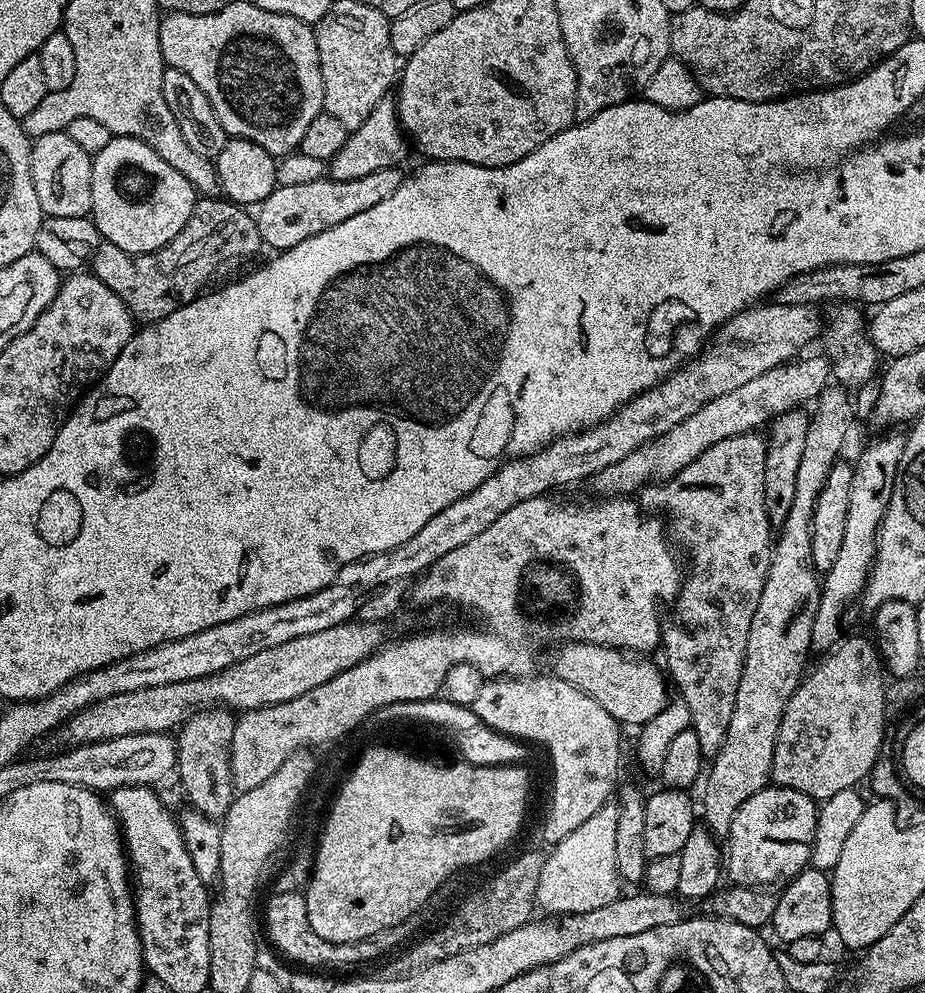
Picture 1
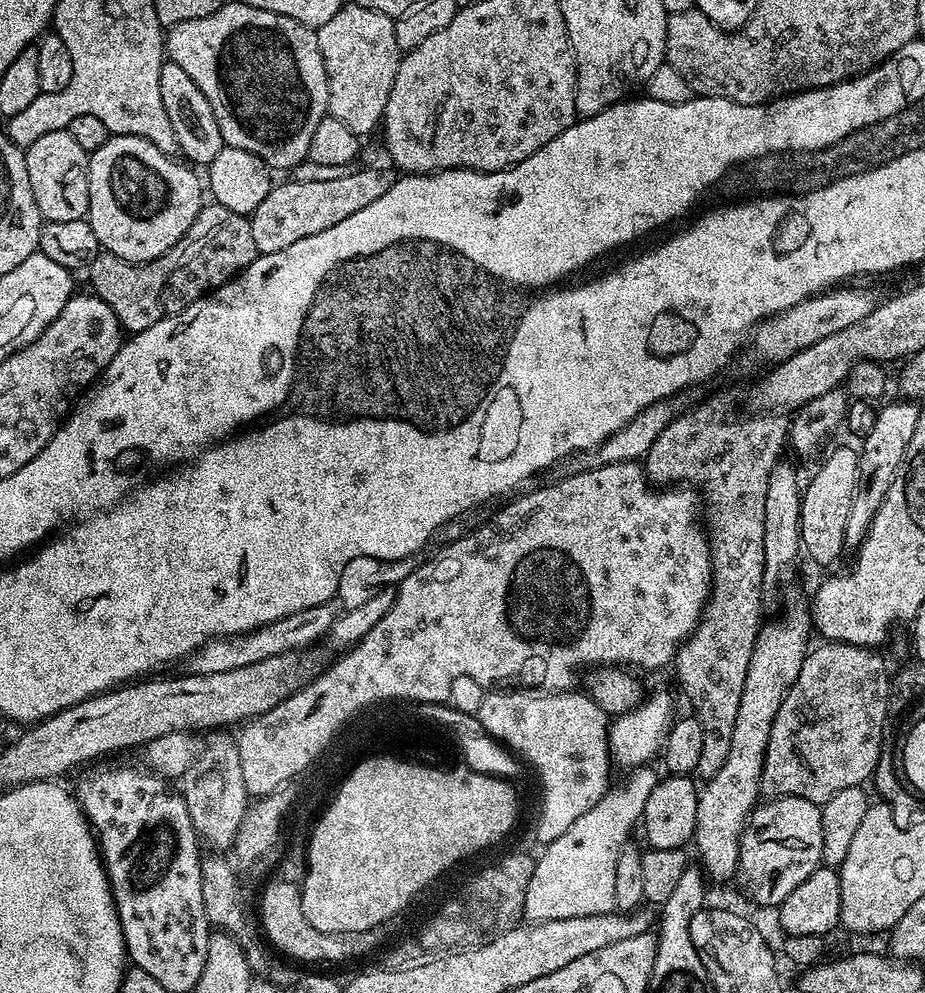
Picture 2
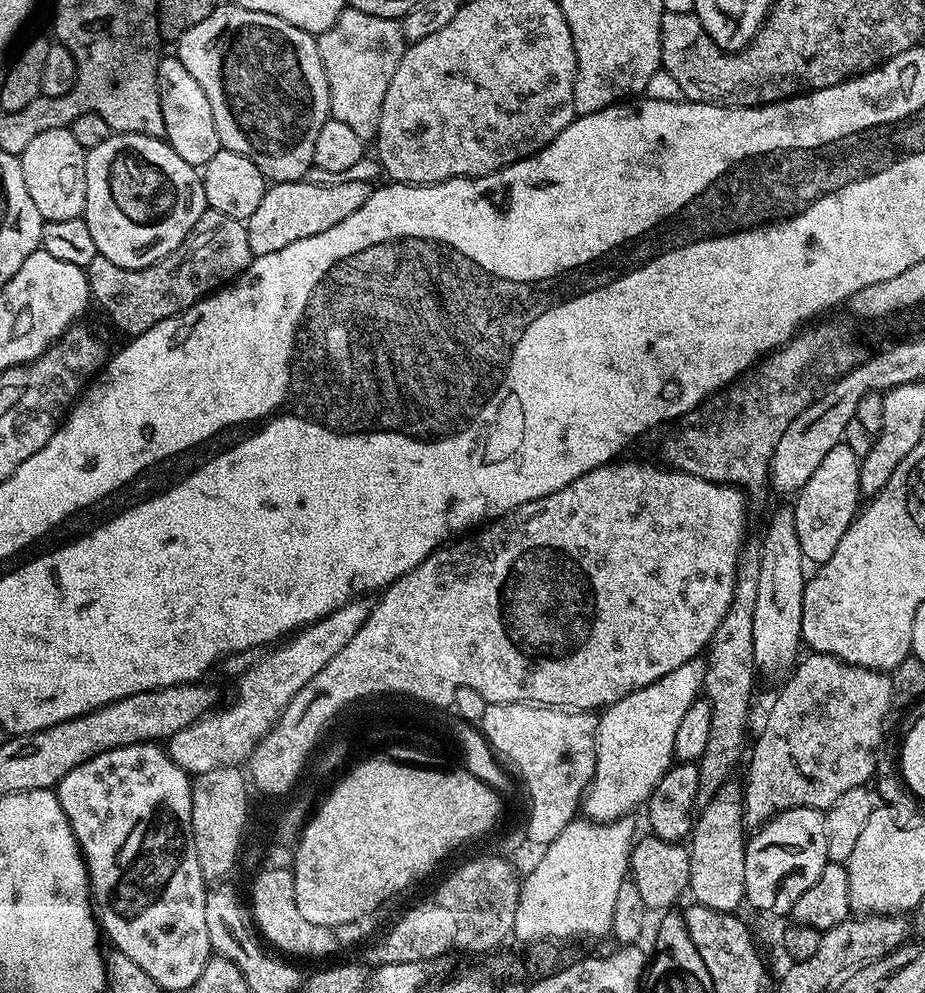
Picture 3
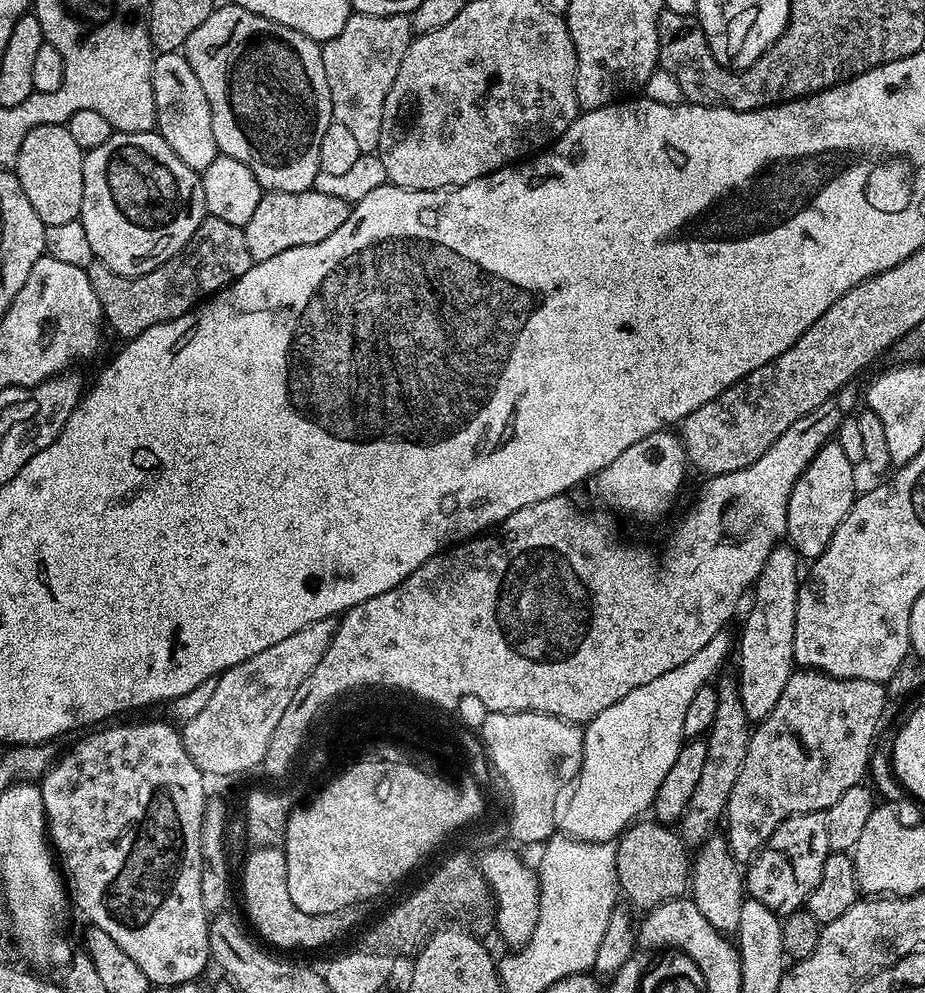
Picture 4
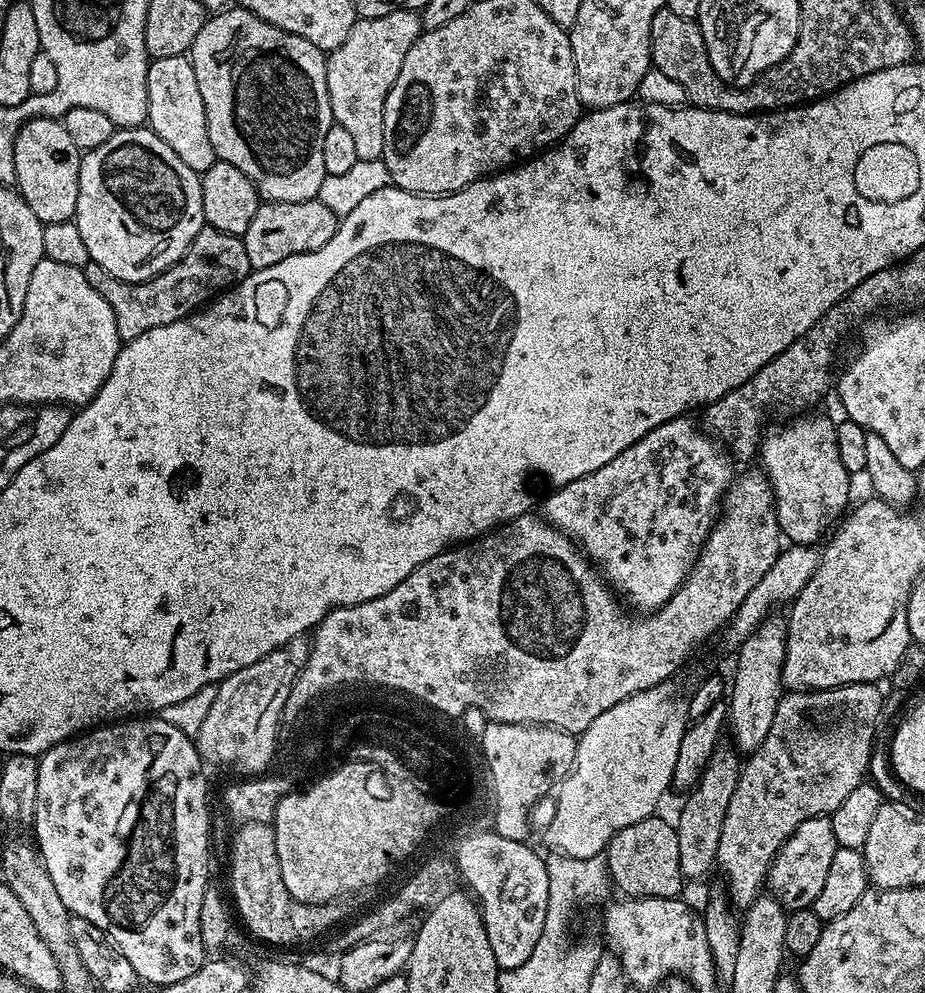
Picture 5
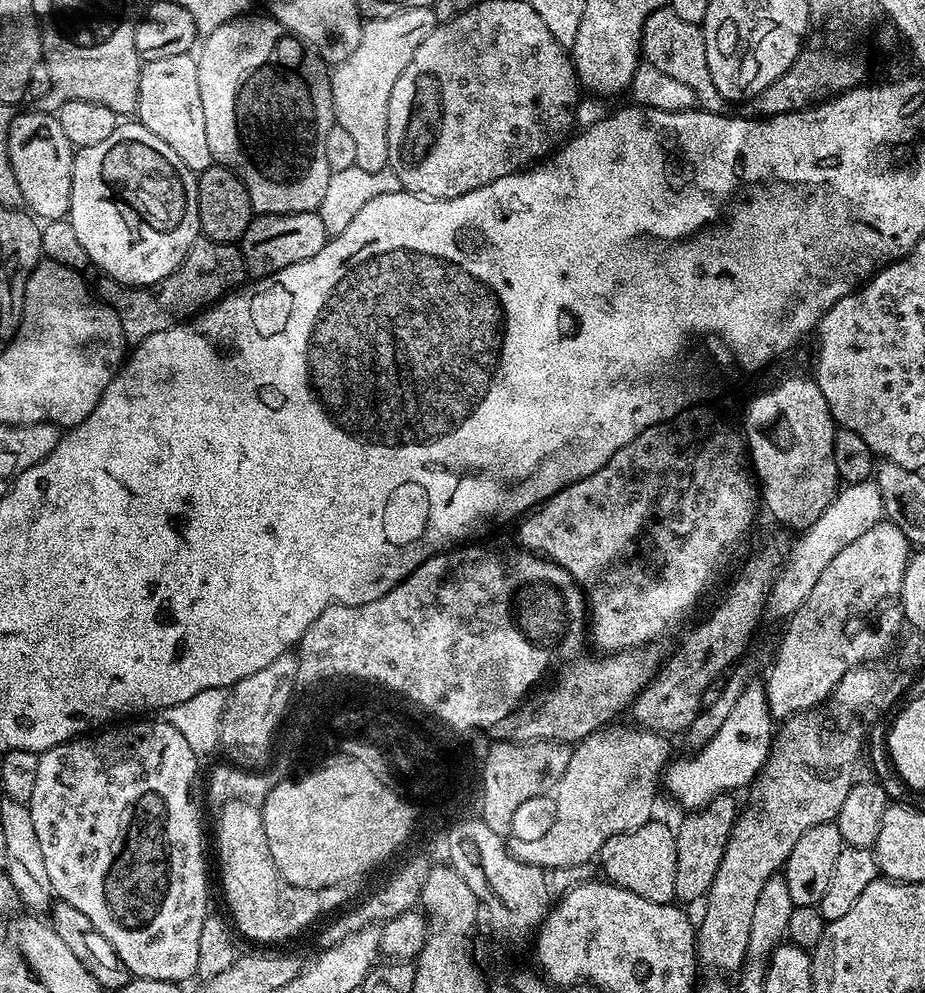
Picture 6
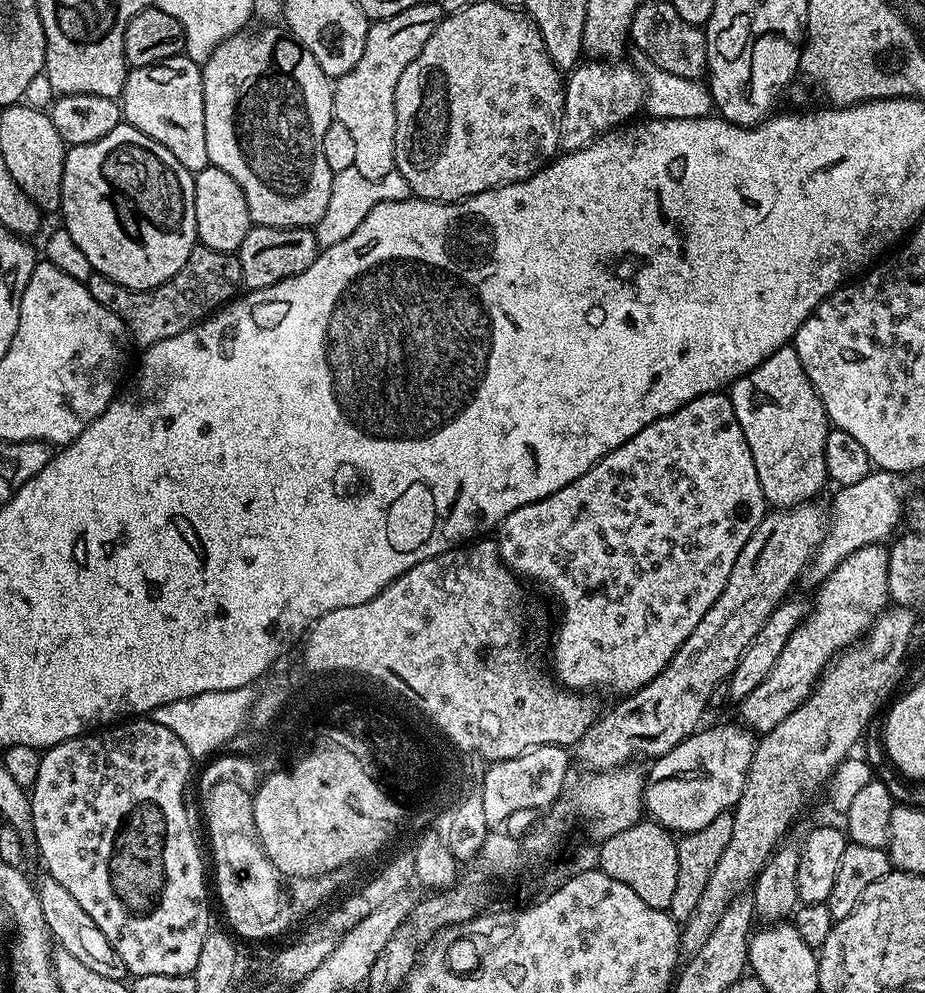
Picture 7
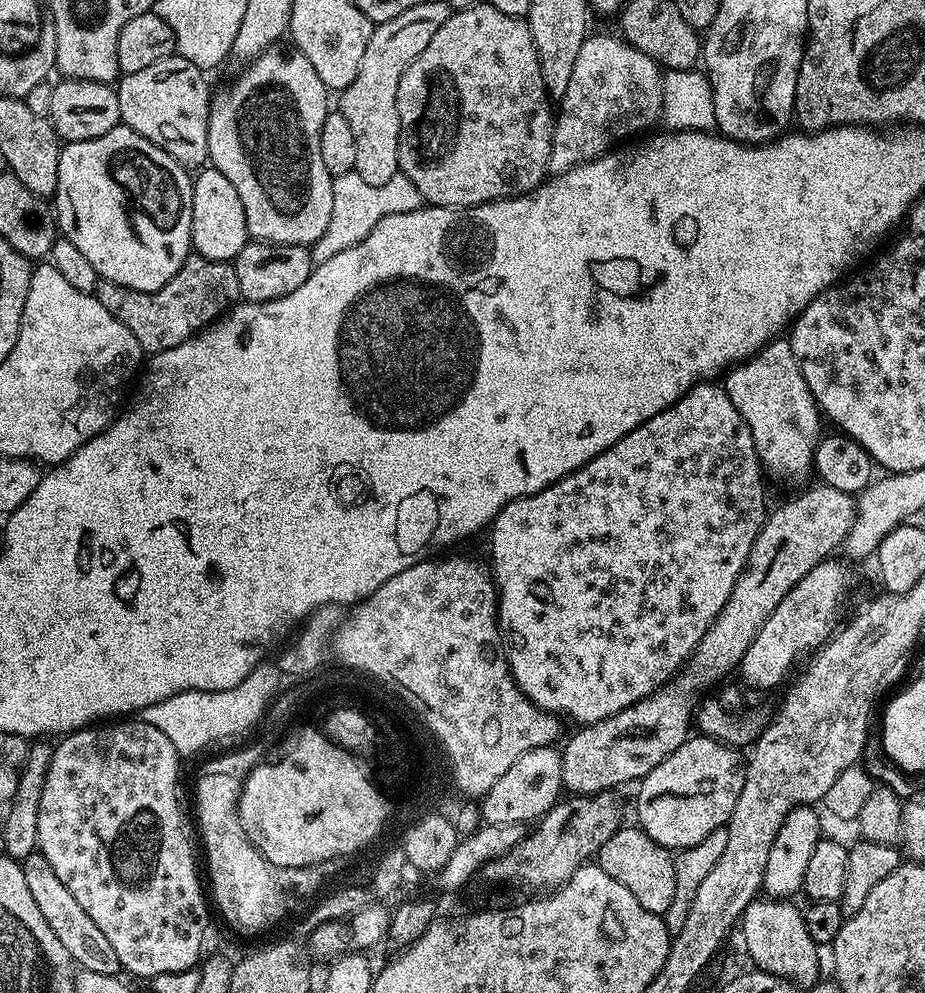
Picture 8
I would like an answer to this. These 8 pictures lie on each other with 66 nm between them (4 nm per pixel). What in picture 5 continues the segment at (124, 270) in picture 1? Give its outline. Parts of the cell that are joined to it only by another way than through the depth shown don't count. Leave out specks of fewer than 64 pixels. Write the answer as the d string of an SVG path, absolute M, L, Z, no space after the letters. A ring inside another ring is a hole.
M207 226L201 228L178 262L149 280L137 284L126 282L122 278L114 278L114 274L91 262L85 264L83 270L86 282L90 282L90 286L98 290L102 298L106 298L110 310L114 310L114 322L124 342L138 338L138 334L146 334L146 330L154 330L154 326L170 326L192 315L225 290L239 284L253 271L241 237Z

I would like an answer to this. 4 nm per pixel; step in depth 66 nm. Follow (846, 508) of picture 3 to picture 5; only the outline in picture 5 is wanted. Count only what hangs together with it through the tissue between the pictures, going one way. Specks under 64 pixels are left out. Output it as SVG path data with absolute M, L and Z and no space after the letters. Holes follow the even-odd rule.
M812 414L797 415L793 424L786 425L772 437L769 435L762 444L762 468L772 486L783 539L789 545L819 545L833 525L845 515L844 507L852 492L853 477L846 466L842 466L842 458L838 458L834 420L828 416L808 415Z

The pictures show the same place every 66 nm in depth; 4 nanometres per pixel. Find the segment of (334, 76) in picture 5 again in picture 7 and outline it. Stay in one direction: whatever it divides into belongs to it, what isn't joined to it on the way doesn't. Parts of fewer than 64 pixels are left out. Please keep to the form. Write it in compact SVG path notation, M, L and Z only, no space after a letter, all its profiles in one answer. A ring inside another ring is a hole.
M421 2L385 20L372 20L366 34L366 50L358 58L358 66L335 81L332 89L332 115L342 122L354 137L354 168L362 178L386 178L396 167L394 158L394 94L402 70L422 54L422 46L430 42L430 34L438 30L446 13L439 3Z

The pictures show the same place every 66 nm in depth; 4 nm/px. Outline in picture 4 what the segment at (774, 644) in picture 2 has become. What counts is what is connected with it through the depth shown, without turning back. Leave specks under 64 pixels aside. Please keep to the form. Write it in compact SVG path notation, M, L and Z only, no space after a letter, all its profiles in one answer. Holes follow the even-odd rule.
M713 834L699 845L690 864L690 896L698 910L706 914L710 926L725 934L735 933L738 918L742 918L742 906L746 899L746 876L741 865L732 857L732 851L723 835Z

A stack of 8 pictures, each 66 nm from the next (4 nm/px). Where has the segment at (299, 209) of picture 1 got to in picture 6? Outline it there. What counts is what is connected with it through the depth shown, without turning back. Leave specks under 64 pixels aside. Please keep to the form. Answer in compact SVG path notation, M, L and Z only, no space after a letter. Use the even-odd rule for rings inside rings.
M319 211L315 212L291 212L290 214L278 214L277 216L257 215L248 223L248 229L238 241L240 252L244 255L244 266L253 277L269 276L286 266L294 266L294 262L306 262L306 258L314 258L322 246L326 246L329 239L326 226L322 224Z

